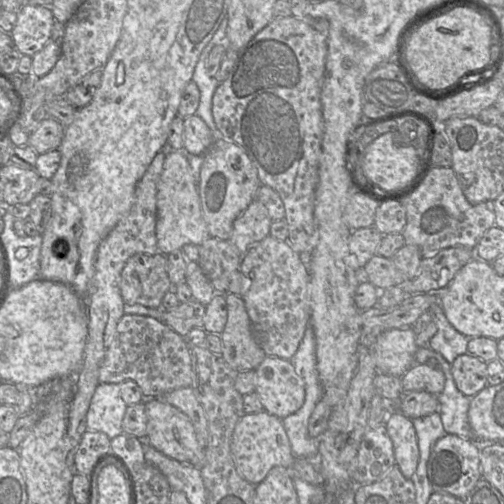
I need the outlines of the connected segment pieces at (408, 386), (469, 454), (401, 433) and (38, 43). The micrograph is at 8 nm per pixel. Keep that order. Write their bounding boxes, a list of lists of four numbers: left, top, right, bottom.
[[402,364,445,395],[426,434,482,499],[384,411,419,479],[10,3,55,57]]

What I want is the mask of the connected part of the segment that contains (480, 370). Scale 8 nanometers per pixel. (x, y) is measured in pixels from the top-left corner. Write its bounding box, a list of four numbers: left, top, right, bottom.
[451,353,488,398]

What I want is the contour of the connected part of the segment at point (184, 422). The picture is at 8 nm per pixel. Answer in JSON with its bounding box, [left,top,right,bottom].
[143,399,205,469]

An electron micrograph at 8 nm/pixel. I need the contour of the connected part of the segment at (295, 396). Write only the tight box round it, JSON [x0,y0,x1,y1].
[256,356,306,420]

